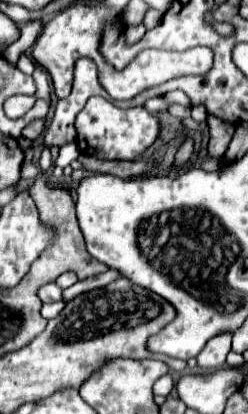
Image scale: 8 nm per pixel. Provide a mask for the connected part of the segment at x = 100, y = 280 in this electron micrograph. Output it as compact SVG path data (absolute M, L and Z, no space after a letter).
M108 269L106 273L88 277L88 279L84 279L84 281L78 281L78 283L74 283L72 287L64 289L64 301L70 301L70 299L78 297L80 293L86 293L86 291L92 291L92 289L98 289L98 287L104 287L104 285L108 285L110 281L114 281L116 277L118 277L118 273L116 273L114 269Z

